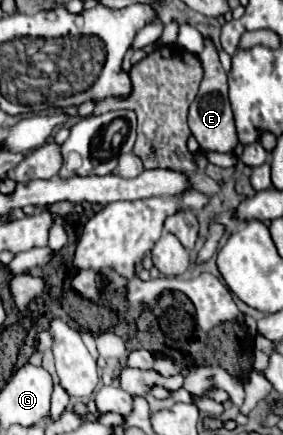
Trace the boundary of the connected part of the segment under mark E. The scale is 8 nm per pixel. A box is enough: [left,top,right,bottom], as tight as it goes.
[188,38,238,152]

